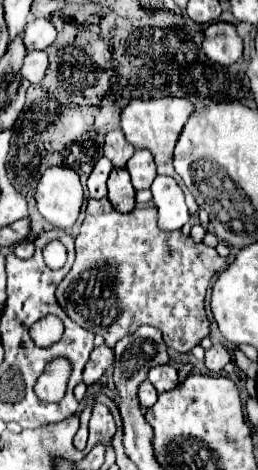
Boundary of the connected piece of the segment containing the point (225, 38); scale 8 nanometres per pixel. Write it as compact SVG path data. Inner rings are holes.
M214 22L204 30L202 48L206 56L220 66L230 66L242 58L242 38L234 24Z

